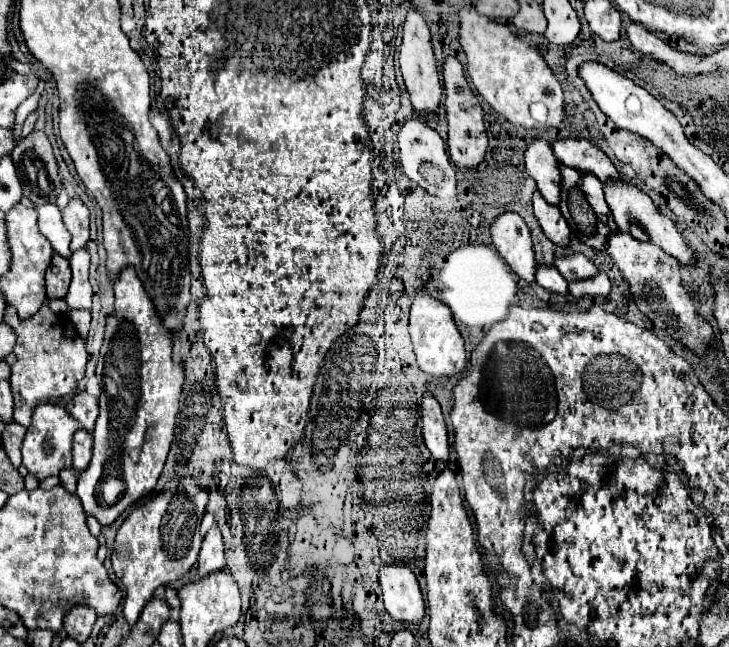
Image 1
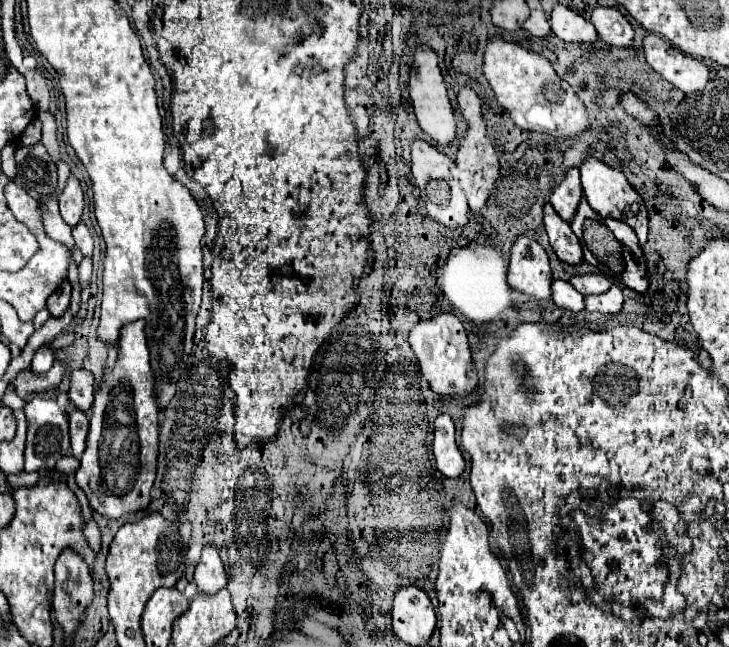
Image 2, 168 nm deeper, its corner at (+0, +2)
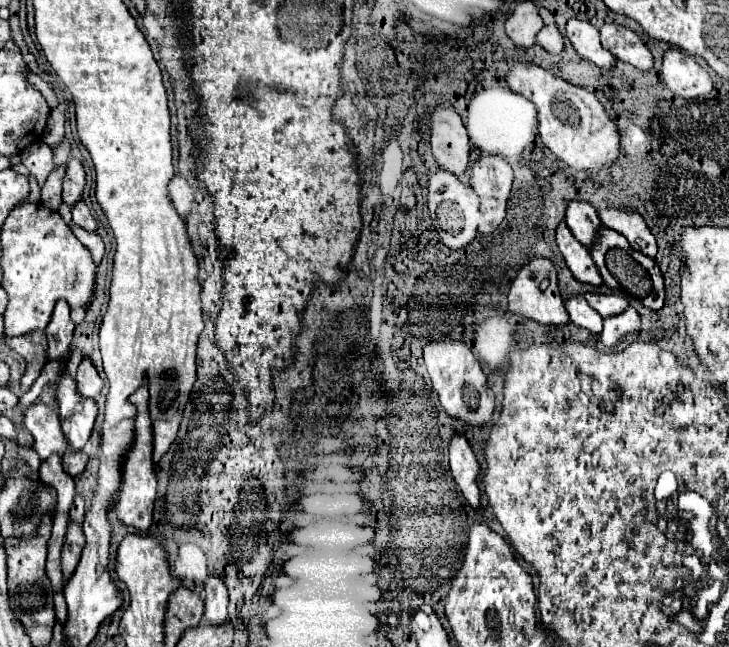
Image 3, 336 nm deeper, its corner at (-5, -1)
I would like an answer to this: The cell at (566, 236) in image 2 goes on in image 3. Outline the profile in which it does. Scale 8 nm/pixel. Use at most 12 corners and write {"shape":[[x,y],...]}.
{"shape":[[556,228],[556,244],[576,280],[602,284],[590,250],[570,234]]}

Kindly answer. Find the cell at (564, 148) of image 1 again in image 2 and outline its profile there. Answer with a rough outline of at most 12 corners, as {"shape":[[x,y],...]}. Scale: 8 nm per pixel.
{"shape":[[599,159],[581,165],[583,193],[601,219],[647,241],[647,209],[625,175]]}

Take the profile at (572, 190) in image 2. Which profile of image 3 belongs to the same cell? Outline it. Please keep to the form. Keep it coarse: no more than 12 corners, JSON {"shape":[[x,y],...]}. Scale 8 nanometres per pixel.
{"shape":[[572,200],[566,224],[590,248],[598,214],[590,202]]}

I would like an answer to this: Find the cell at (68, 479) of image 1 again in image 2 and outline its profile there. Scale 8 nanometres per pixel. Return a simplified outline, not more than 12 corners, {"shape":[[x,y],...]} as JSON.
{"shape":[[73,455],[57,461],[57,469],[67,475],[75,473],[79,459]]}

